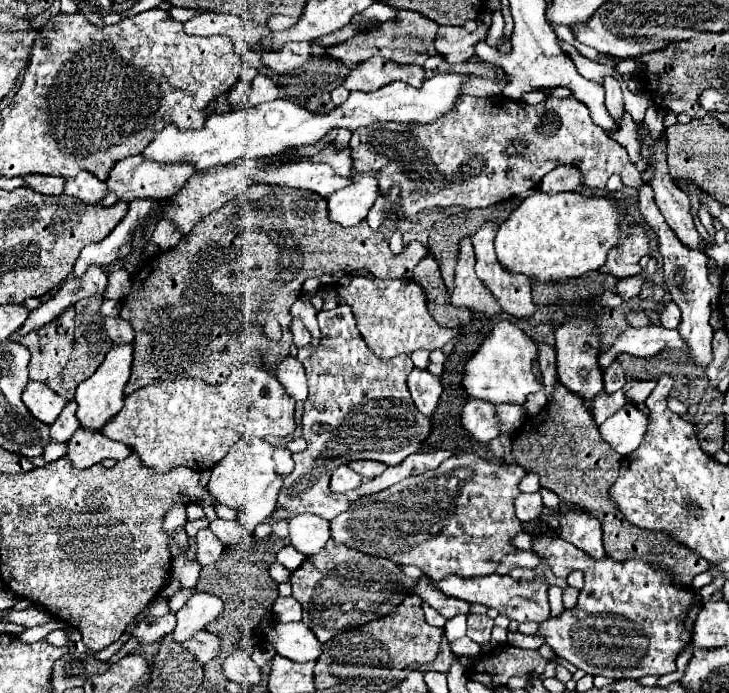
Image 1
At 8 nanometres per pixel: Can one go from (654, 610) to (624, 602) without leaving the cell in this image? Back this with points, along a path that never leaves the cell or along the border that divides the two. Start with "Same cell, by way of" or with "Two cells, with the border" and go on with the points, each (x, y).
Same cell, by way of (638, 608)

